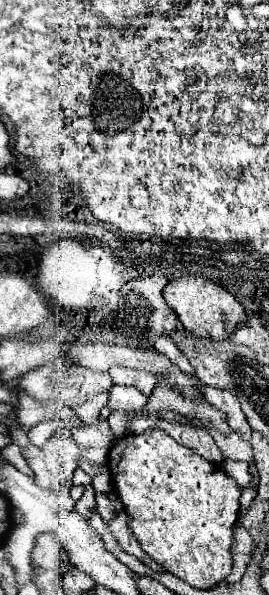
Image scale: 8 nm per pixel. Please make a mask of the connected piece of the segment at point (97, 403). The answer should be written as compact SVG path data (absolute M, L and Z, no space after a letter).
M104 392L104 394L98 394L98 396L94 396L92 400L84 402L82 406L78 406L78 408L76 408L78 418L80 418L84 424L96 424L96 422L98 422L98 416L100 416L100 410L102 410L104 404L106 404L106 398L108 398L108 394Z

